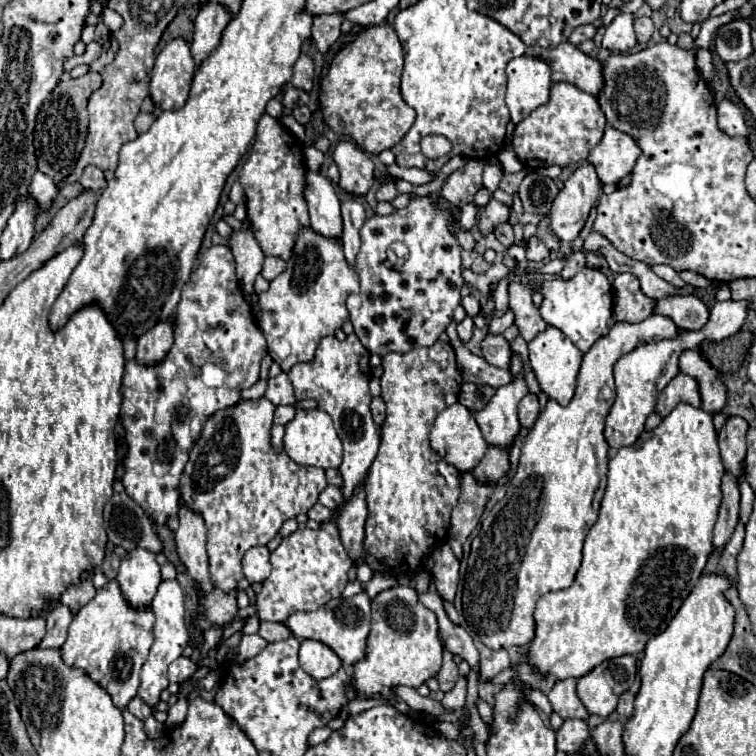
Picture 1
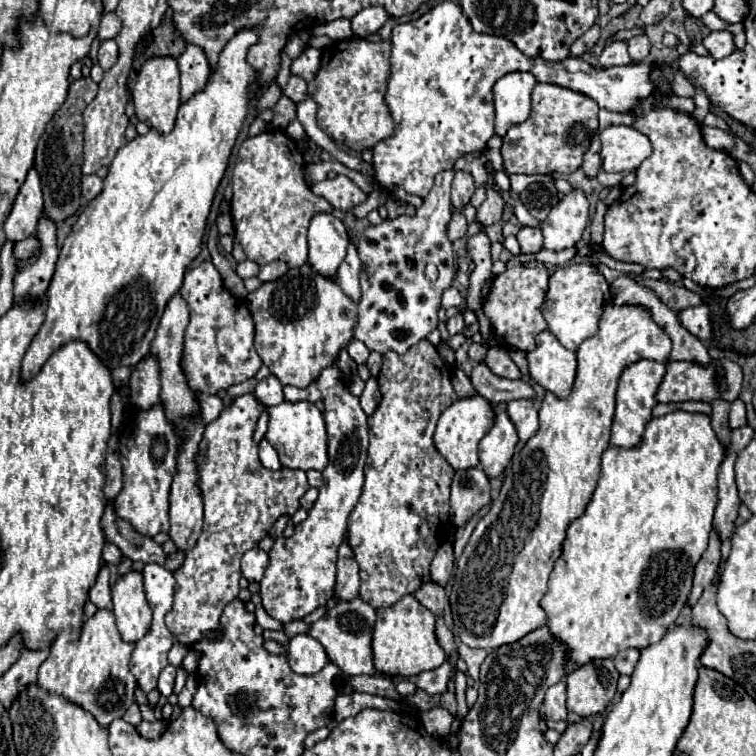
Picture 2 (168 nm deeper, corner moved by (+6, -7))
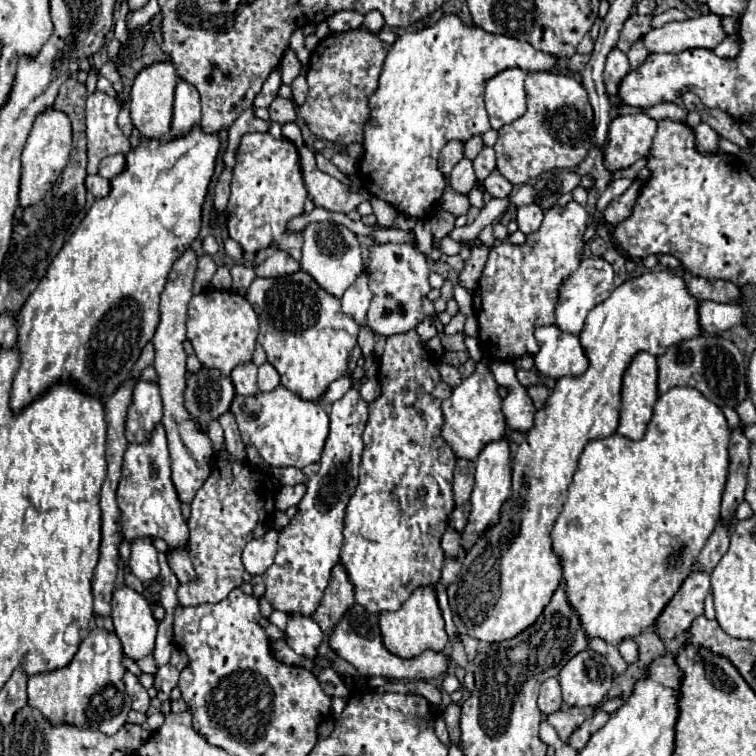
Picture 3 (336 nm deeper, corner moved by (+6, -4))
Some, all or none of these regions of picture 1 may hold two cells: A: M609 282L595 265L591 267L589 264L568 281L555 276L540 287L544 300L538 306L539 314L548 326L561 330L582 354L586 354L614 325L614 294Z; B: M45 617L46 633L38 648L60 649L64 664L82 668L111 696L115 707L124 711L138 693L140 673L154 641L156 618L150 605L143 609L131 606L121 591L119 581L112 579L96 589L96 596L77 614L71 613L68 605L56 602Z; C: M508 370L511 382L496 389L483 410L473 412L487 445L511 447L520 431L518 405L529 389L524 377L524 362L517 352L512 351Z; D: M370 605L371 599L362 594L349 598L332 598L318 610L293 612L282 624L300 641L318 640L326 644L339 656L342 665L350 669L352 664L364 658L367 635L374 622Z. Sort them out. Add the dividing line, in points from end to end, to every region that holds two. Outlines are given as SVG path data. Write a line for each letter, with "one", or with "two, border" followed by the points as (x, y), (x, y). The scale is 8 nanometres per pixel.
A: one
B: two, border (74, 615), (68, 625), (66, 639), (60, 646), (60, 649)
C: one
D: one

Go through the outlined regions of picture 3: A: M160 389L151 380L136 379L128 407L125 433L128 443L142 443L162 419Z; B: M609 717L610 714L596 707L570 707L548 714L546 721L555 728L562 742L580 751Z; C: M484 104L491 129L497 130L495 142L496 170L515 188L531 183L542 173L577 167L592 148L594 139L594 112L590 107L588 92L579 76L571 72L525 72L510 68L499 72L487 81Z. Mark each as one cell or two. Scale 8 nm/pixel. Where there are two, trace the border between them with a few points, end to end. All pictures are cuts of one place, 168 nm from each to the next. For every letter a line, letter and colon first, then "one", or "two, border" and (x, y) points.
A: one
B: two, border (597, 708), (591, 716), (585, 719), (570, 734), (567, 742)
C: two, border (527, 73), (523, 85), (526, 110), (511, 123), (507, 123), (497, 130)

